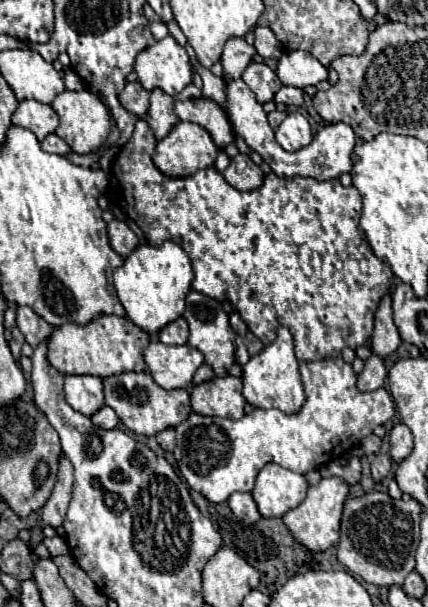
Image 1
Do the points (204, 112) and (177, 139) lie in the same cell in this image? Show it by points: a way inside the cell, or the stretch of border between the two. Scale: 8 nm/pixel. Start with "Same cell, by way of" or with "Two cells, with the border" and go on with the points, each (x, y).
Two cells, with the border (179, 121), (195, 122), (203, 126), (212, 136), (216, 146), (221, 149)

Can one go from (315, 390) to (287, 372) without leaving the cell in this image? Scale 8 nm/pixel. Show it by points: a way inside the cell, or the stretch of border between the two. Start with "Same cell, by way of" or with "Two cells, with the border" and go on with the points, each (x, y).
Two cells, with the border (255, 407), (265, 409), (277, 408), (286, 414), (295, 414), (298, 410), (302, 409), (302, 404), (306, 401), (306, 393), (300, 378), (299, 361)

